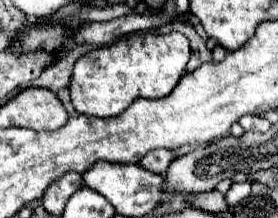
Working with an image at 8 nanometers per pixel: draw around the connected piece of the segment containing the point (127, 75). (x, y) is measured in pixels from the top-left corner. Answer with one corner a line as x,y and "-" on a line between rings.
180,32
136,34
118,42
100,46
84,54
70,80
70,96
76,112
86,116
110,118
124,112
136,98
164,98
172,92
186,72
190,60
188,38

